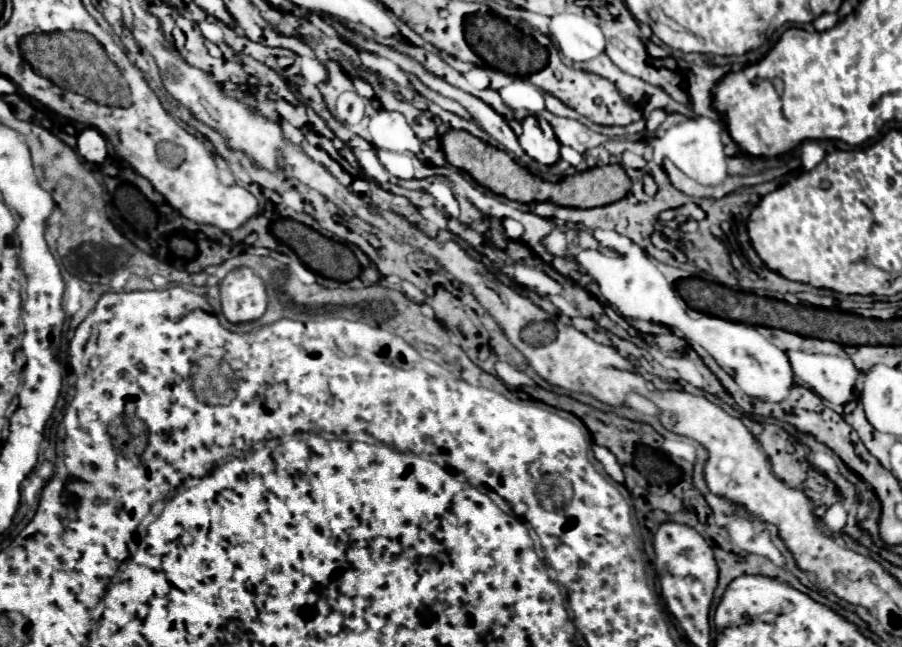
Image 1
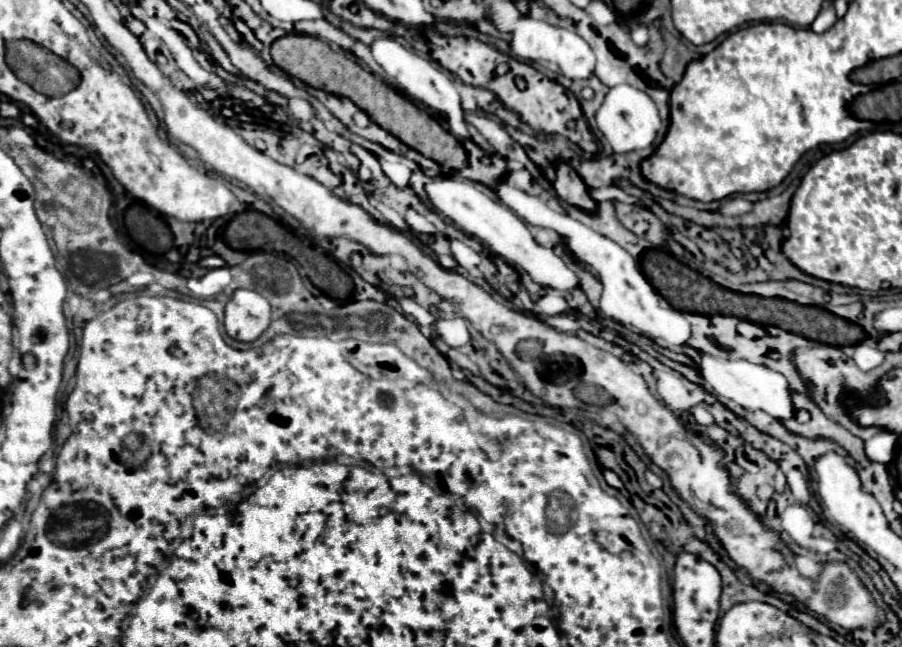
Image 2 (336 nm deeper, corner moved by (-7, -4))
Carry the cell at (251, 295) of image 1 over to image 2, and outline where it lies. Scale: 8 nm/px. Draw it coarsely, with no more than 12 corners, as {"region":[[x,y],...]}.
{"region":[[235,290],[225,330],[257,340],[271,322],[269,302],[255,290]]}

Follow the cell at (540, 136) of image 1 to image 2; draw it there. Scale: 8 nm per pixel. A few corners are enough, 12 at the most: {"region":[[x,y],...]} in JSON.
{"region":[[567,162],[557,166],[553,186],[559,198],[585,212],[597,204]]}

